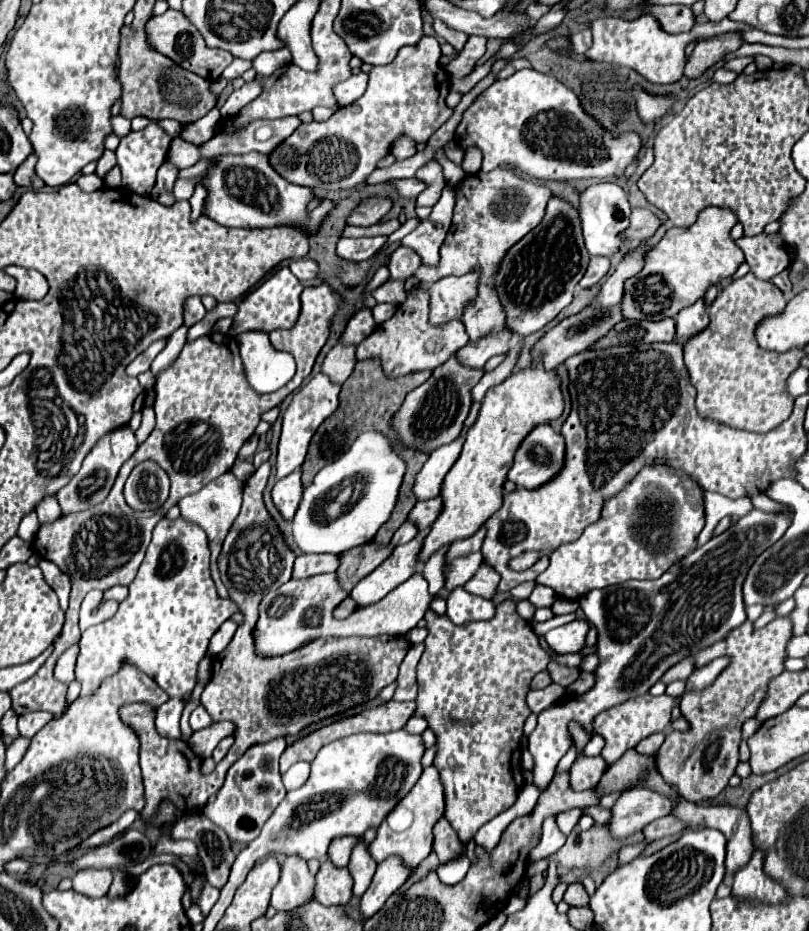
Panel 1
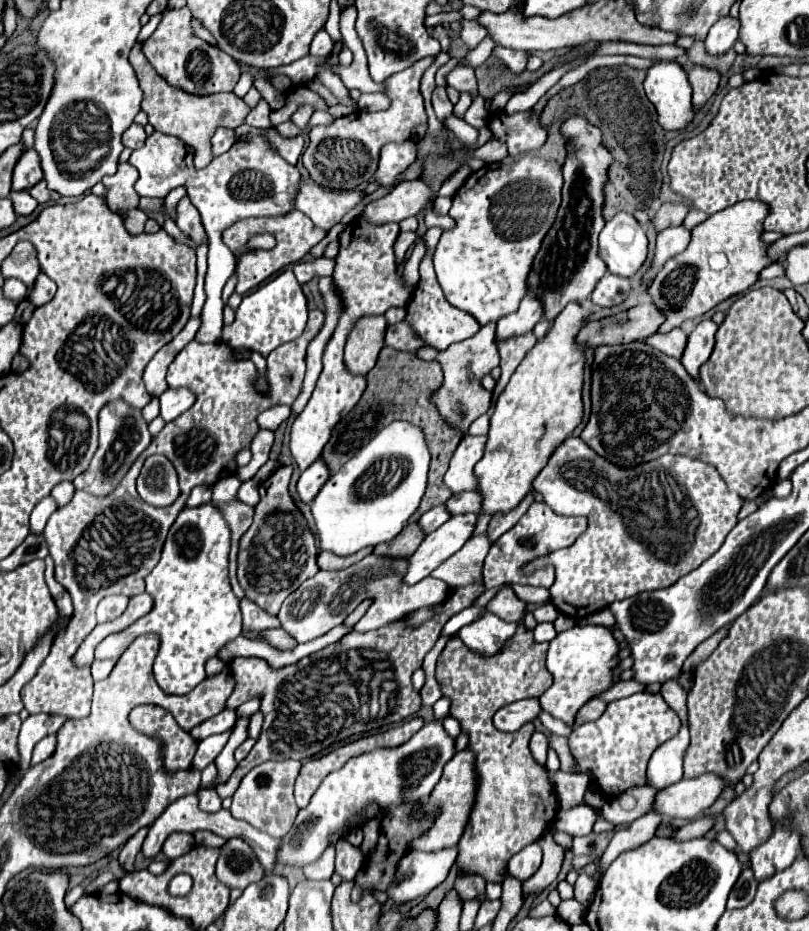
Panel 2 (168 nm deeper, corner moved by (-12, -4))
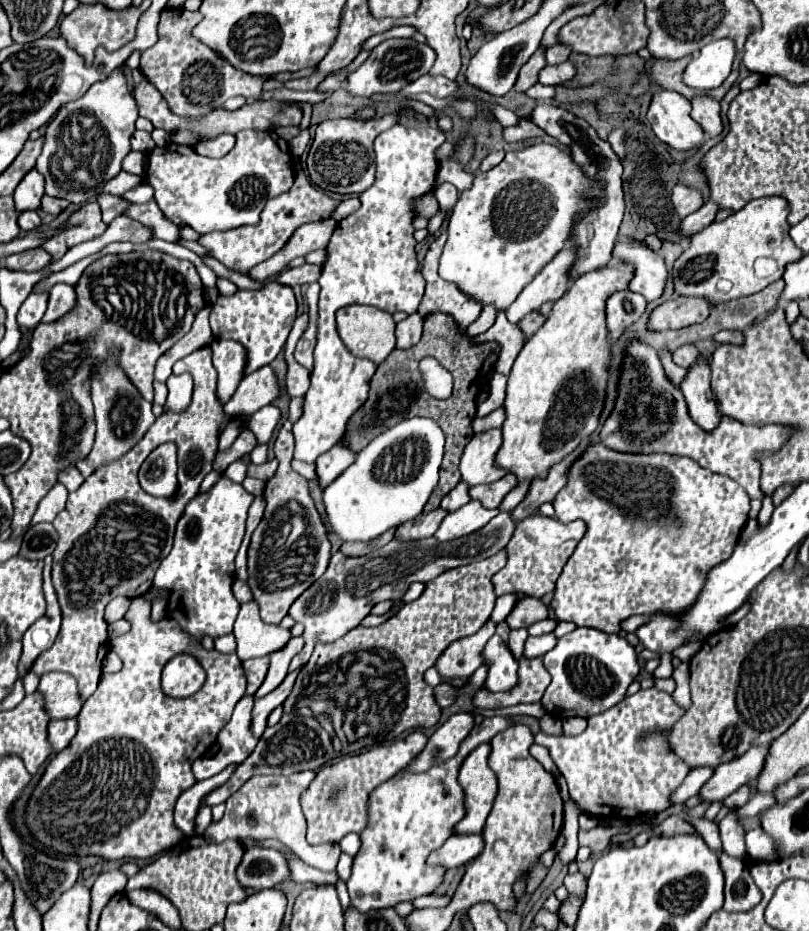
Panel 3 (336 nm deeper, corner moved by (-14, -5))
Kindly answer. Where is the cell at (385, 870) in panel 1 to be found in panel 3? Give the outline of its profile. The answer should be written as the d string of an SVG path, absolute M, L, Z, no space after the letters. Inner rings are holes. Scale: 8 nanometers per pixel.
M467 834L467 836L451 836L439 850L433 850L427 858L429 866L443 866L445 870L463 866L465 862L473 860L483 850L481 834Z

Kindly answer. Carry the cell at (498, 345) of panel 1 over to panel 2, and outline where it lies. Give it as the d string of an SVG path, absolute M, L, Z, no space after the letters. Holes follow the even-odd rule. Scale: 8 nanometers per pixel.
M527 293L515 313L497 321L497 341L531 331L535 323L541 321L541 317L543 317L543 303L533 293Z

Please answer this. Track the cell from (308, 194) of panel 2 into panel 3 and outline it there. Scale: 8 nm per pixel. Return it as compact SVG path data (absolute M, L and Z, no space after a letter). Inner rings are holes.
M297 172L295 184L291 186L291 190L281 194L279 198L273 198L267 202L267 206L261 212L259 224L235 228L231 232L203 234L203 236L199 236L199 244L203 248L207 248L229 270L249 272L251 266L271 258L277 250L281 250L297 226L301 226L305 222L319 222L323 218L331 218L337 206L339 206L337 198L333 198L333 196L325 194L323 190L319 190L317 186L313 186L303 172Z

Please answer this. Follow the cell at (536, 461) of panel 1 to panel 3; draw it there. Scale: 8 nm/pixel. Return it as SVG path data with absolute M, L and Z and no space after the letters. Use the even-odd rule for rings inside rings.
M591 442L571 464L567 486L557 494L555 518L585 520L587 536L579 542L553 592L551 608L559 620L619 632L619 622L633 614L683 612L699 596L705 574L731 556L749 514L747 492L731 478L701 468L691 458L671 454L623 454Z

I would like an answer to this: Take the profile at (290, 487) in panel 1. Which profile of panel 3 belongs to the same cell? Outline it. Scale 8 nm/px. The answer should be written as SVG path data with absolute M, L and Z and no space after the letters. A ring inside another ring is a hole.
M337 444L333 446L331 452L323 454L317 458L317 484L321 490L325 490L325 486L329 486L347 466L351 466L351 462L355 460L353 452L347 450L345 446Z

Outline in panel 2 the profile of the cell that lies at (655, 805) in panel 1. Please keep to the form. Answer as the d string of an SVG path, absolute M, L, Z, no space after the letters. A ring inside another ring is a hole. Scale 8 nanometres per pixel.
M715 773L681 779L679 783L659 791L653 811L669 819L695 819L715 803L725 785L727 781Z

